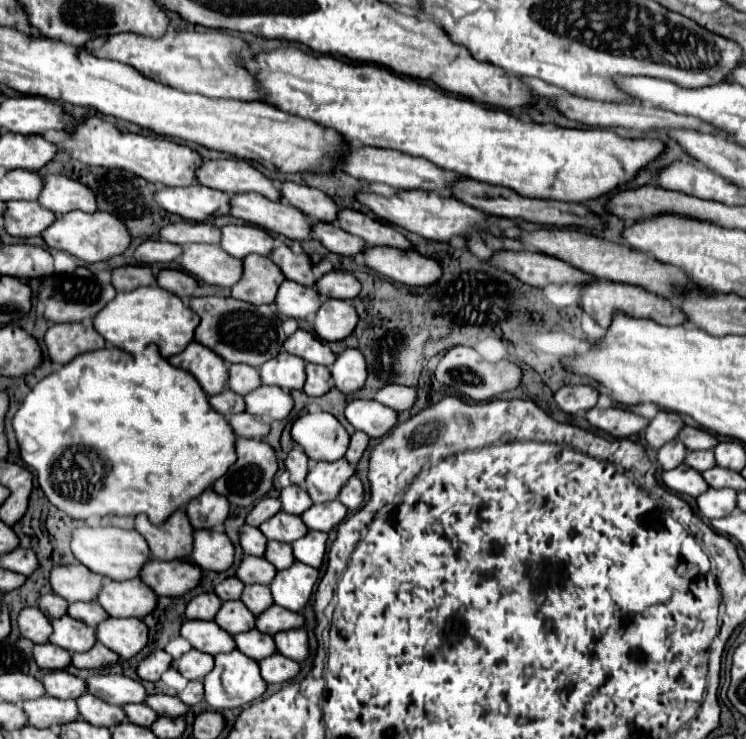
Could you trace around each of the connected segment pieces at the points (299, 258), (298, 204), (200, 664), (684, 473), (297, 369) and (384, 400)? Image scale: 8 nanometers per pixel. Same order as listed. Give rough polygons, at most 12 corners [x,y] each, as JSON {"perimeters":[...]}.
{"perimeters":[[[280,245],[272,251],[272,261],[286,279],[314,285],[310,257],[296,255]],[[284,181],[280,195],[314,221],[336,221],[318,189]],[[190,649],[172,661],[186,679],[212,671],[212,655]],[[684,465],[662,471],[668,489],[696,497],[708,489],[702,475]],[[280,351],[258,371],[264,385],[304,387],[304,359]],[[386,385],[374,399],[394,411],[414,405],[416,387]]]}

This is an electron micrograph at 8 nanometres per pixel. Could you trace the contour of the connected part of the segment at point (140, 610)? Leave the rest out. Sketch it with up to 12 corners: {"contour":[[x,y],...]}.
{"contour":[[138,577],[104,581],[96,603],[112,617],[142,619],[156,607]]}

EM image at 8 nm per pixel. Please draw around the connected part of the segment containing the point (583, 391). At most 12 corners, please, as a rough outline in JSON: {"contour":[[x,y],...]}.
{"contour":[[564,385],[554,393],[564,413],[588,411],[598,401],[590,385]]}

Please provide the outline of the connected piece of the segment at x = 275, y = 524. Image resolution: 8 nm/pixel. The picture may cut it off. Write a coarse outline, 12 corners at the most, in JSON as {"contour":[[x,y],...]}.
{"contour":[[278,511],[260,525],[274,541],[292,543],[308,533],[298,515]]}

